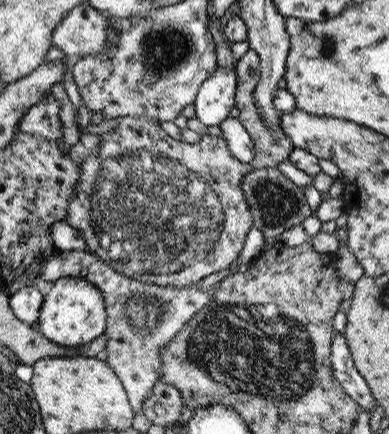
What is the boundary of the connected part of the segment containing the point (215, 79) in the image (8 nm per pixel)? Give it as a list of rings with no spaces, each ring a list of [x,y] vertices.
[[[218,67],[213,75],[203,80],[193,105],[195,117],[203,125],[219,125],[229,117],[231,107],[235,105],[237,72],[229,68]]]

